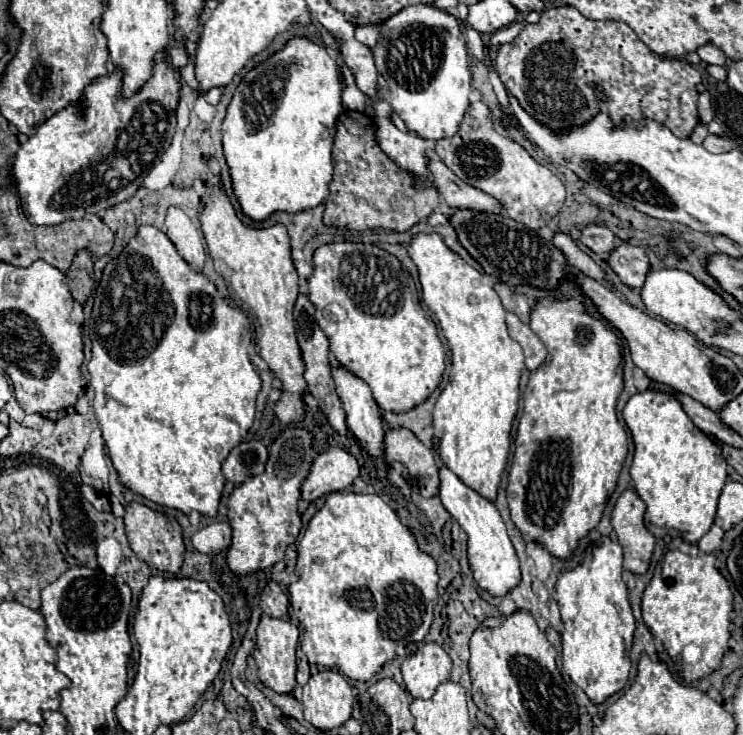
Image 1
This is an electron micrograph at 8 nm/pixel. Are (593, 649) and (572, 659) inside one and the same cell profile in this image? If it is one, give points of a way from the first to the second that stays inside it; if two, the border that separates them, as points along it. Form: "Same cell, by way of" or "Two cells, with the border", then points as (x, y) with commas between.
Same cell, by way of (583, 653)

